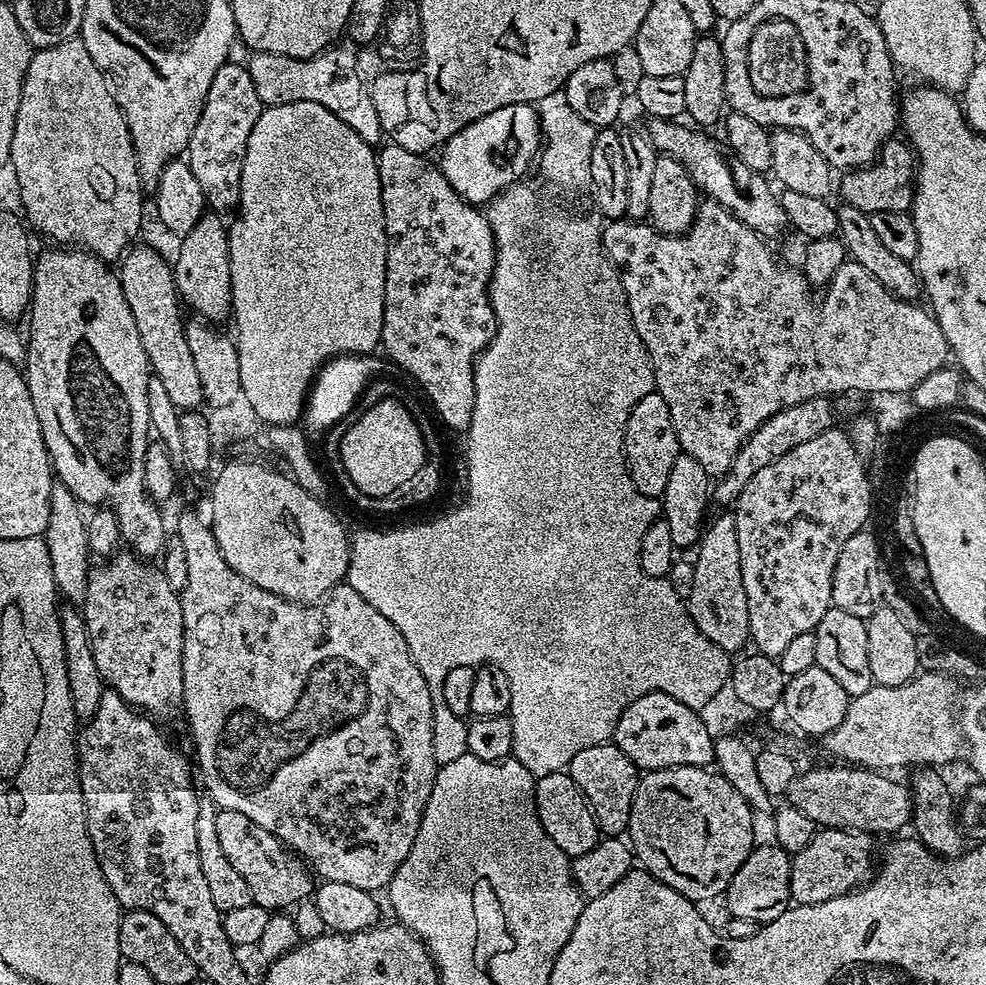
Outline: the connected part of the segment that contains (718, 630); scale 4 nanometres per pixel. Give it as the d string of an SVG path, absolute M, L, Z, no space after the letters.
M735 515L720 516L713 524L711 521L705 527L695 552L696 565L692 568L688 596L686 592L690 618L700 633L714 642L714 646L729 654L739 653L739 648L750 640L750 610L746 602L746 586L742 586L742 554L738 554Z

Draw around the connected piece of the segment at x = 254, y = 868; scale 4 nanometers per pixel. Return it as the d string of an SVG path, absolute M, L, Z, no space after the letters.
M219 809L214 816L214 830L218 834L218 843L222 845L222 854L226 854L230 866L234 866L234 870L238 870L249 884L252 903L269 910L292 910L313 895L314 876L309 865L285 848L279 838L270 834L270 830L262 830L258 822L250 822L246 814Z

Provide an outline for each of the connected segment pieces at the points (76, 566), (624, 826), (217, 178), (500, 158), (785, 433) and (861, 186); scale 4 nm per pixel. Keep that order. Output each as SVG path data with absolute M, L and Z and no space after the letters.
M53 479L50 490L50 518L46 518L46 526L42 539L50 554L50 570L54 570L54 582L57 593L64 596L69 605L83 605L86 598L86 586L90 571L90 551L87 542L87 526L85 509L74 494L61 482Z
M614 742L586 746L567 766L568 776L578 786L578 790L588 800L596 824L604 836L623 837L628 831L630 806L634 802L634 790L638 779L638 769Z
M229 62L218 66L202 114L198 114L198 126L190 134L186 159L198 186L202 186L204 203L217 214L228 214L240 203L242 162L246 158L246 146L250 142L250 130L258 122L262 105L254 90L254 78L250 78L243 63Z
M515 103L486 114L463 127L441 147L438 158L443 176L465 201L482 206L515 183L519 183L542 146L539 109L533 104Z
M815 396L806 398L806 402L798 402L794 406L786 406L778 414L774 414L754 430L754 434L738 450L730 470L719 477L714 484L714 500L720 504L735 505L736 499L742 494L746 482L758 474L758 470L770 466L770 462L778 462L782 454L789 450L794 450L794 446L802 446L802 442L810 442L810 438L818 438L828 428L833 427L832 420L832 403L833 401L826 396Z
M893 138L880 148L880 155L865 168L854 168L843 173L838 180L838 196L843 203L854 206L866 213L908 212L912 207L916 182L917 161L914 153L903 139Z

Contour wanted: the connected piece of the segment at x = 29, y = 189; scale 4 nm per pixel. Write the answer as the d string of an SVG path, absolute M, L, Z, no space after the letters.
M79 38L63 40L49 48L33 51L32 61L28 63L28 69L24 75L24 85L18 102L18 114L14 122L12 163L18 172L18 181L22 194L22 212L27 223L33 229L36 227L42 235L49 236L52 242L57 245L79 246L81 249L91 252L92 255L100 257L105 262L116 262L132 247L134 241L139 237L136 235L139 234L140 223L144 220L143 190L145 191L145 189L142 187L140 171L136 165L136 155L130 138L130 130L126 126L126 118L122 114L122 110L116 105L116 97L110 91L109 81L94 62L94 58L90 58L90 50L86 50L83 40Z

